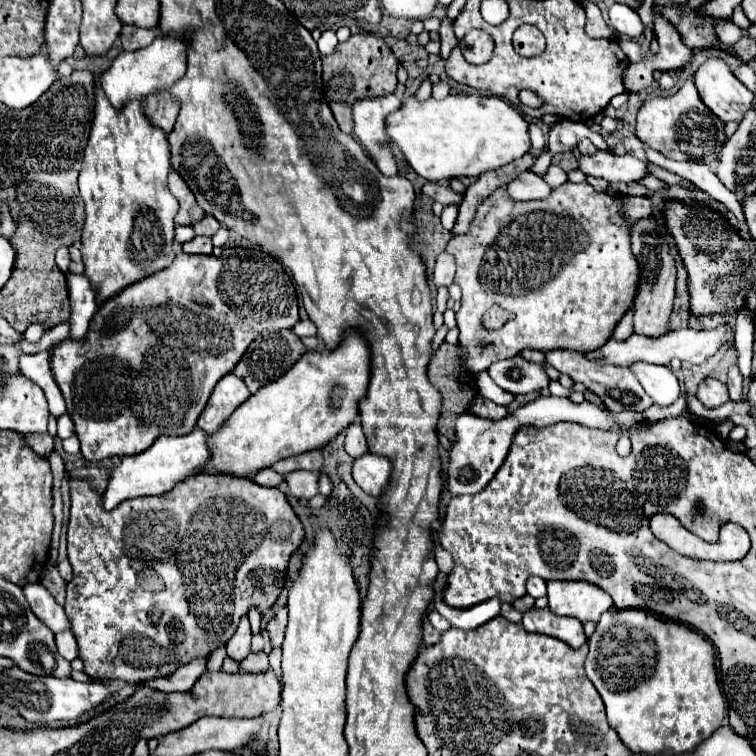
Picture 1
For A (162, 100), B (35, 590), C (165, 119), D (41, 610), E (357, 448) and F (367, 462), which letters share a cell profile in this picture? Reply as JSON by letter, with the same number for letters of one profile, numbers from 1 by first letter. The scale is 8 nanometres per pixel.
{"A":1,"B":2,"C":1,"D":2,"E":3,"F":4}

